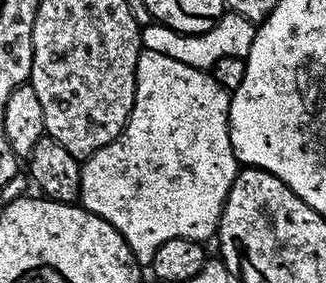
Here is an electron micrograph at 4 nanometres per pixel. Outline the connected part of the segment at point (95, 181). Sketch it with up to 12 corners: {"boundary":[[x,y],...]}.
{"boundary":[[143,48],[80,204],[139,265],[217,233],[231,93]]}

